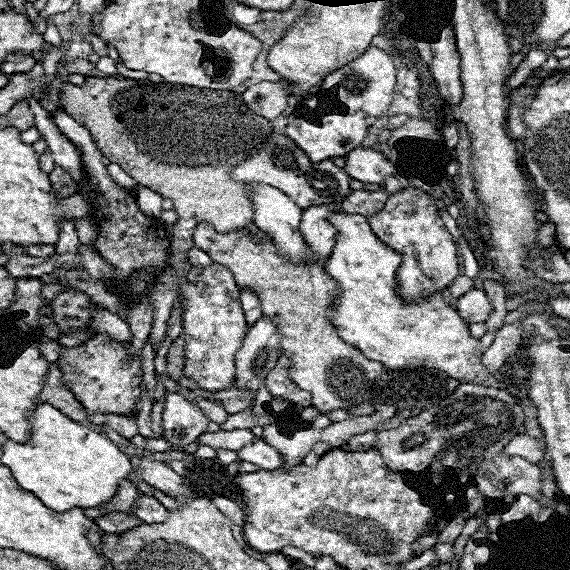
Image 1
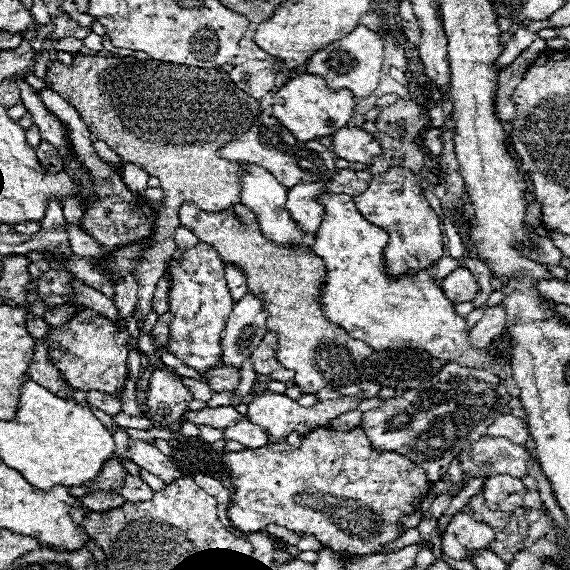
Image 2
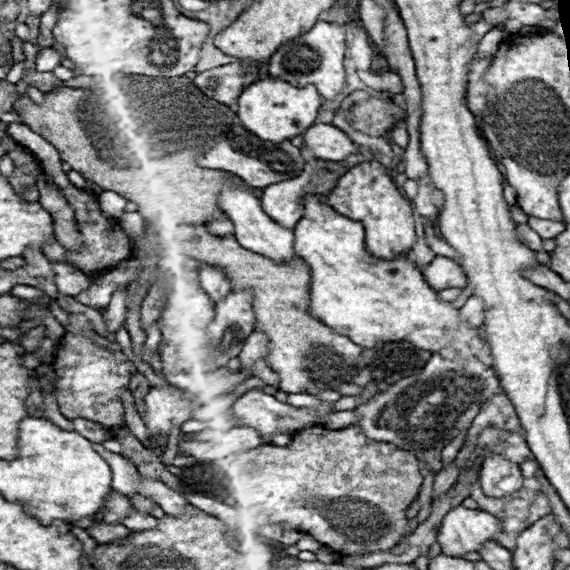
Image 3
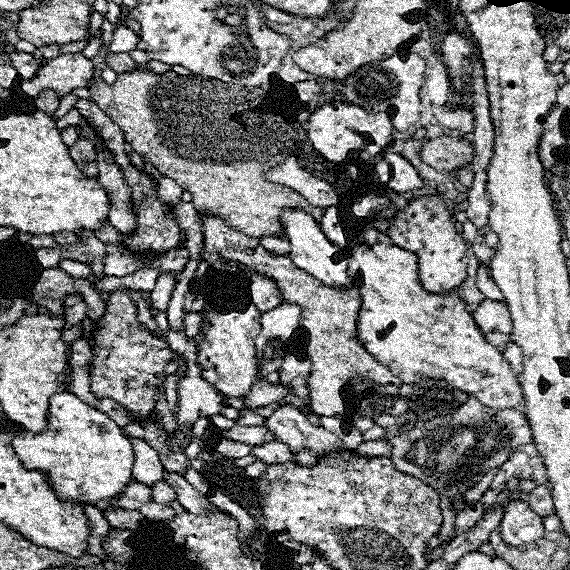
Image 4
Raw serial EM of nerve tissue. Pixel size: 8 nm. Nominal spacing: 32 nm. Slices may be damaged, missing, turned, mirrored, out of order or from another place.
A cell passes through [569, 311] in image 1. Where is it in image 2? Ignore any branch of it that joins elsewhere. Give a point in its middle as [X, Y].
[560, 292]

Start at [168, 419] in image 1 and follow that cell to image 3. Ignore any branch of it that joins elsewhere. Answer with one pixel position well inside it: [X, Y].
[166, 409]

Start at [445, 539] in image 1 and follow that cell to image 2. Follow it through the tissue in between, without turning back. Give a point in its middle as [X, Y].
[442, 503]

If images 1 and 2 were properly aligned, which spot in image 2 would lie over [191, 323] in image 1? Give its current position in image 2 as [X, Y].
[176, 301]

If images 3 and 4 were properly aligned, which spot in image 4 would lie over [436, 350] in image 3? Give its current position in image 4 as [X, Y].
[473, 393]

